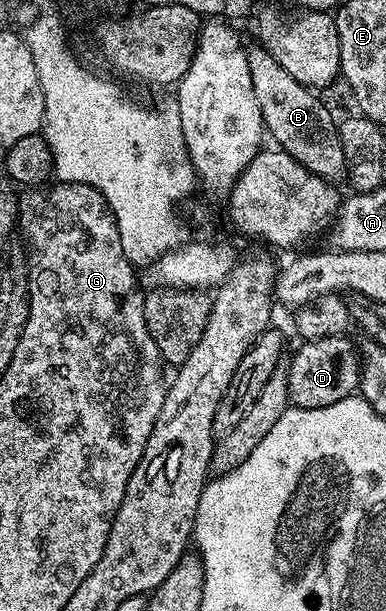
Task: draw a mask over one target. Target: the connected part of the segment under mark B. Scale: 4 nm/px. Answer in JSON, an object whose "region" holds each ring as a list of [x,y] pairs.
{"region":[[[251,48],[246,52],[247,67],[251,73],[251,87],[255,91],[255,99],[259,99],[261,119],[265,122],[268,136],[273,136],[276,144],[291,159],[295,159],[309,173],[330,183],[346,176],[345,156],[341,147],[341,135],[338,122],[333,122],[329,109],[316,97],[316,92],[299,84],[266,49]]]}

